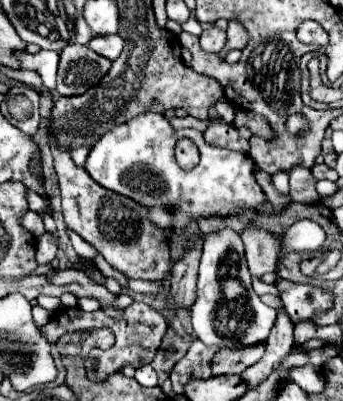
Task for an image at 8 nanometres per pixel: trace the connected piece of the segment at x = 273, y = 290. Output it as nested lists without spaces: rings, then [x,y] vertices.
[[[255,276],[252,277],[252,287],[254,291],[260,296],[264,294],[272,294],[280,297],[280,291],[274,286],[274,284],[266,284]]]

